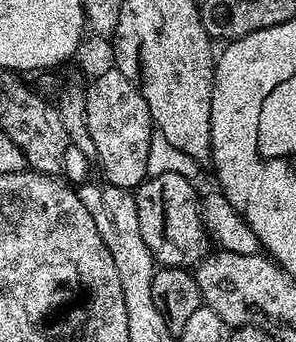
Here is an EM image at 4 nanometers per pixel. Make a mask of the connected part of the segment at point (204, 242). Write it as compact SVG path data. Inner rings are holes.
M179 172L161 173L145 179L134 192L137 219L141 237L154 256L164 267L194 268L209 254L209 236L203 226L200 200L195 200L192 180Z

